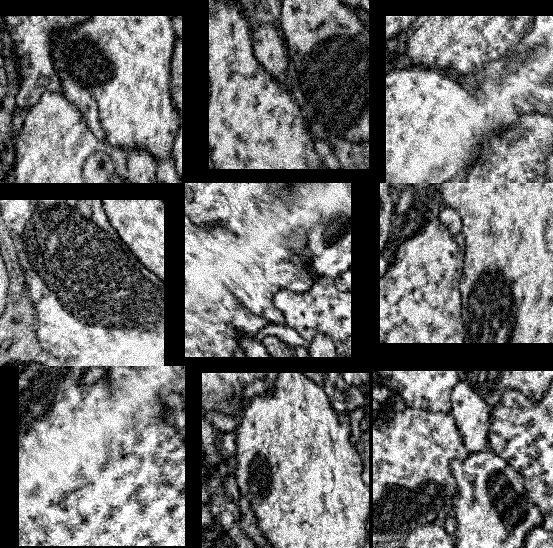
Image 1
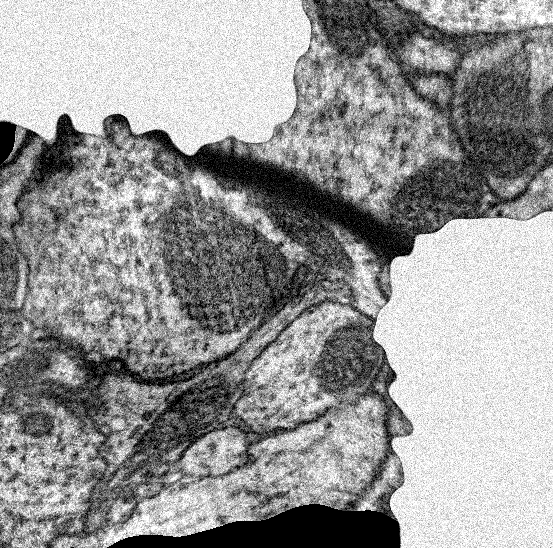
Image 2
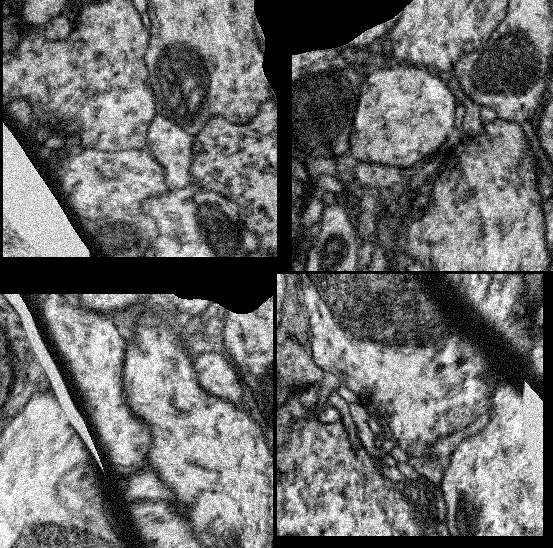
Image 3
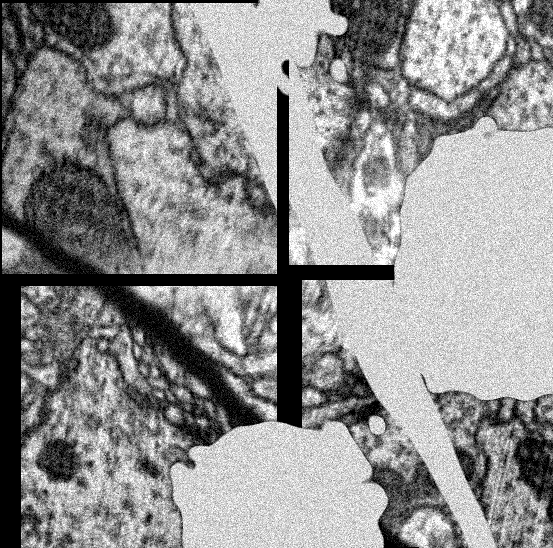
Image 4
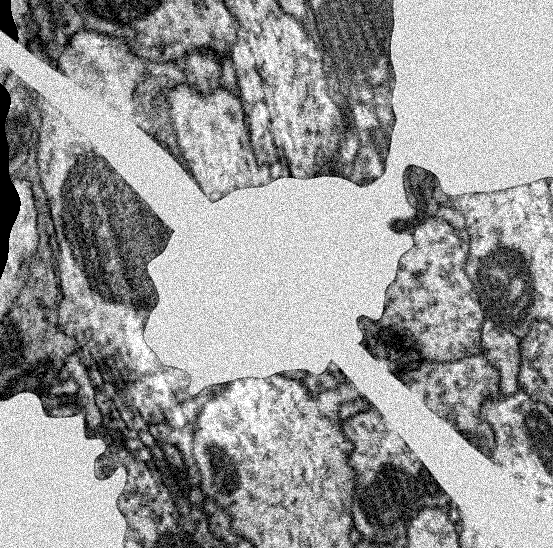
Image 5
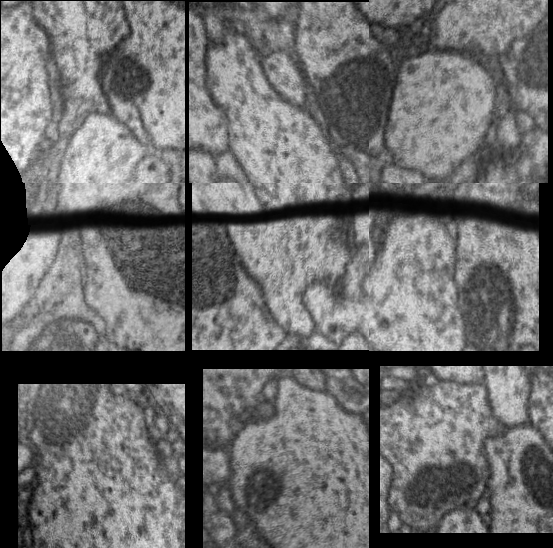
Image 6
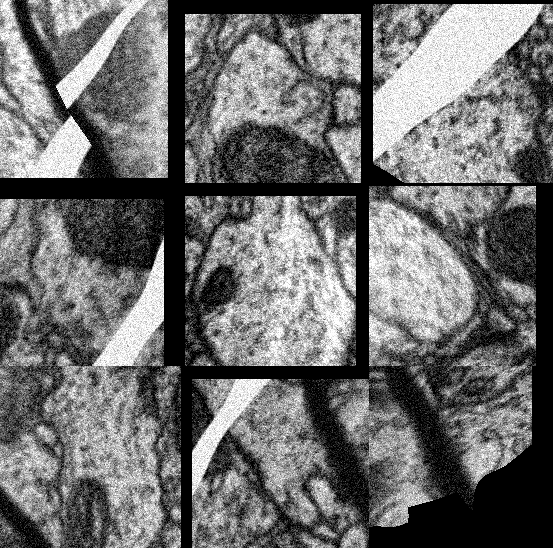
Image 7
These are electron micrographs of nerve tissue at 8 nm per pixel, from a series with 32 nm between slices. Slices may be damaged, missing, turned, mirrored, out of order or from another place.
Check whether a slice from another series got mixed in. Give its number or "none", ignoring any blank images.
2

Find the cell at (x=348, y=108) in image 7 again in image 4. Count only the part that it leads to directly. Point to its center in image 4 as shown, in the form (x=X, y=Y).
(x=148, y=103)

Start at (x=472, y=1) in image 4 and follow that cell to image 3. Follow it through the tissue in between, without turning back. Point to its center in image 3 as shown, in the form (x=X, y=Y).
(x=406, y=114)

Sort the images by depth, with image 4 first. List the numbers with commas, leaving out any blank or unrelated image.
4, 5, 3, 1, 6, 7

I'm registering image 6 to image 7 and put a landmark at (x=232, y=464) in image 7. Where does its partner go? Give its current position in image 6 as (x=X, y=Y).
(x=239, y=290)

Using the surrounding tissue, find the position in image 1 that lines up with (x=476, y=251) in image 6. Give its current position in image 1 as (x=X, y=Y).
(x=482, y=258)

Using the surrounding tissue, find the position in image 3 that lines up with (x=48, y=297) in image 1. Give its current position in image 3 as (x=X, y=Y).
(x=321, y=307)

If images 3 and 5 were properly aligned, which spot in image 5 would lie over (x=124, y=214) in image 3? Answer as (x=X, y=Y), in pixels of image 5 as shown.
(x=467, y=423)

